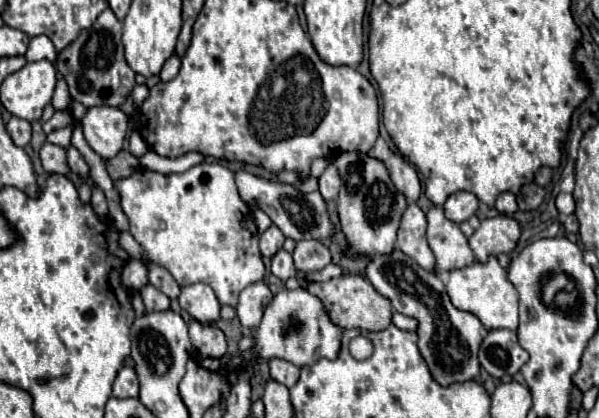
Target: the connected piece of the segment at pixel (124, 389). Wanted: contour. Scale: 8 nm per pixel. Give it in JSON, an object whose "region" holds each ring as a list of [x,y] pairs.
{"region":[[[121,368],[115,382],[113,382],[113,396],[115,398],[137,398],[139,384],[133,368]]]}

